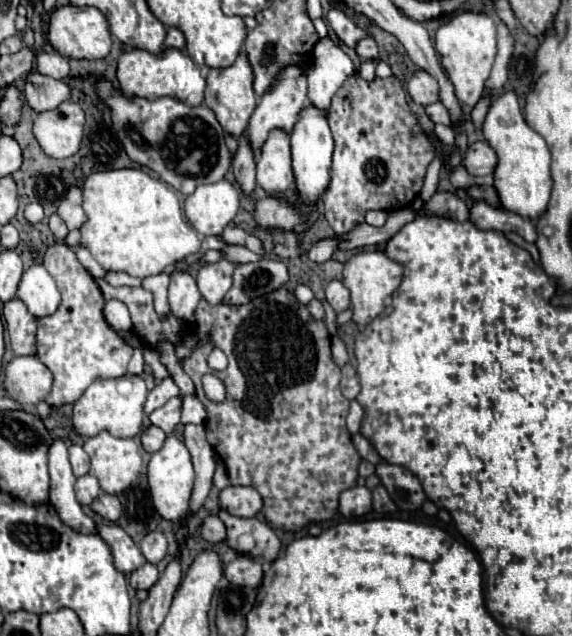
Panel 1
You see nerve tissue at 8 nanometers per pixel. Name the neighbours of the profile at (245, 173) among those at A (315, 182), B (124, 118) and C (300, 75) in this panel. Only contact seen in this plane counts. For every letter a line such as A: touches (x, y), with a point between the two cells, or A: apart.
A: apart
B: touches (231, 163)
C: touches (250, 143)

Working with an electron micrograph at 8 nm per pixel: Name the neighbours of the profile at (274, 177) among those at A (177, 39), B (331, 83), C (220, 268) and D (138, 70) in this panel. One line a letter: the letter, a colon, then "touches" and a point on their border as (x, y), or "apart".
A: apart
B: apart
C: apart
D: apart

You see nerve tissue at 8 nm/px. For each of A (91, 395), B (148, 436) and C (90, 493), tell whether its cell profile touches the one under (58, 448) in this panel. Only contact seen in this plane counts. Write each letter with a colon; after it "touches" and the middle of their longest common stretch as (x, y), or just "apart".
A: apart
B: apart
C: touches (75, 495)

